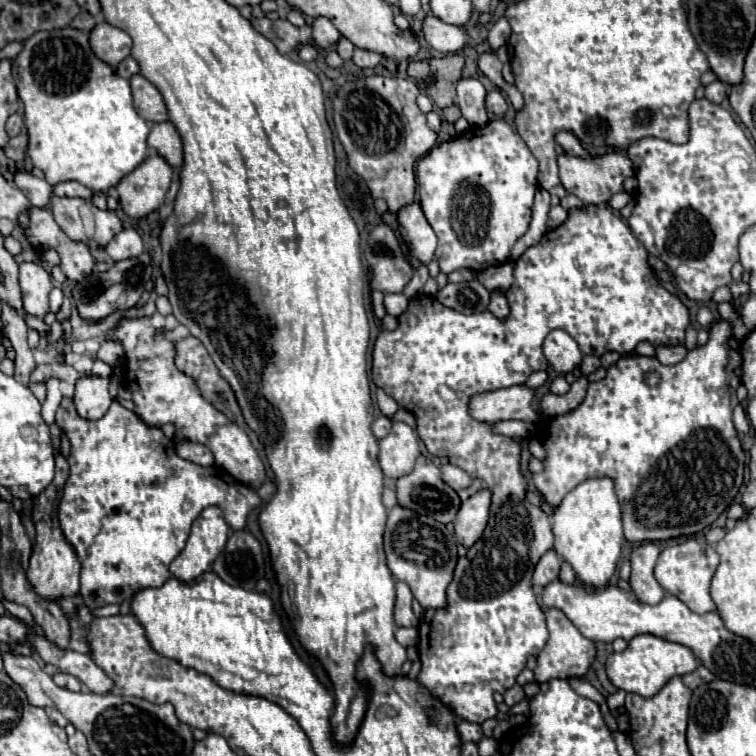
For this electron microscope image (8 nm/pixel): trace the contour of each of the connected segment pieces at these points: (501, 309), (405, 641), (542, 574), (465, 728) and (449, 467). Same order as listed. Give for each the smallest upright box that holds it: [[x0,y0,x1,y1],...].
[[488,292,510,320],[395,627,418,647],[534,550,562,586],[458,722,482,742],[442,464,472,490]]

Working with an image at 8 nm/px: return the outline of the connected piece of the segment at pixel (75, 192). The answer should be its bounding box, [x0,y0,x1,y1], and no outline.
[54,182,92,200]

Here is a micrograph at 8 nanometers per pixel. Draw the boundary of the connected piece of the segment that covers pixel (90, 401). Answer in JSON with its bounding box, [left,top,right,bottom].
[74,376,112,420]

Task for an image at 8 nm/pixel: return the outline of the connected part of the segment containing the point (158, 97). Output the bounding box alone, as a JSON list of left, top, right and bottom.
[130,74,168,122]

